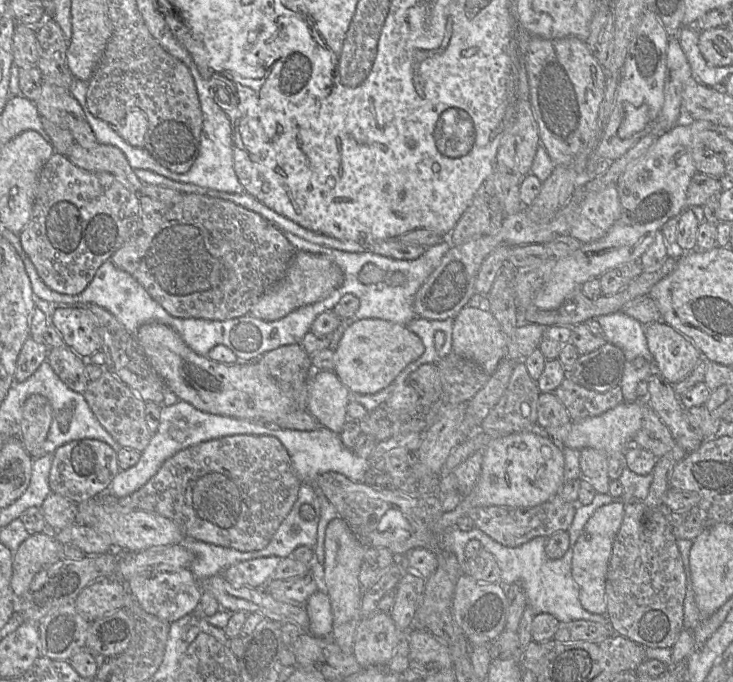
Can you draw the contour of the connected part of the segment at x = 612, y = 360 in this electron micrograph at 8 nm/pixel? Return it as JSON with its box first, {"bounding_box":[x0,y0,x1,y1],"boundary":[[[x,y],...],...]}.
{"bounding_box":[567,342,625,392],"boundary":[[[607,342],[595,351],[580,355],[567,376],[586,389],[606,392],[620,385],[625,362],[624,352]]]}

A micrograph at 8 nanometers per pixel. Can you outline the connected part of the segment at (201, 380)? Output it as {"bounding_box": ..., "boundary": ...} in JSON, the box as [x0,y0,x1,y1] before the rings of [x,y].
{"bounding_box":[135,322,300,425],"boundary":[[[156,322],[142,325],[135,334],[135,338],[166,387],[172,390],[179,400],[184,400],[201,411],[248,420],[257,425],[271,425],[293,408],[300,408],[294,407],[294,402],[280,389],[261,360],[238,361],[235,364],[213,361],[207,355],[201,356],[191,350],[171,327]]]}

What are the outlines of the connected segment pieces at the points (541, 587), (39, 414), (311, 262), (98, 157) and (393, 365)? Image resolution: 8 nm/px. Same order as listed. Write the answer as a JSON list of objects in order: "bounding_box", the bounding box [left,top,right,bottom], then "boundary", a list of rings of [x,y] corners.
[{"bounding_box":[438,493,638,623],"boundary":[[[596,493],[593,501],[589,505],[577,505],[575,516],[568,534],[570,545],[567,552],[560,559],[550,559],[545,552],[545,546],[548,537],[538,536],[518,547],[507,547],[492,539],[486,533],[478,528],[471,531],[462,531],[458,527],[453,526],[446,529],[438,536],[439,550],[453,552],[461,567],[465,564],[467,557],[465,556],[465,547],[470,540],[476,539],[481,542],[483,548],[494,555],[500,567],[501,576],[500,583],[507,587],[510,584],[519,581],[526,593],[527,607],[531,608],[535,615],[548,613],[554,616],[560,623],[571,622],[577,620],[588,620],[599,623],[608,623],[606,615],[593,614],[586,611],[579,601],[579,590],[572,577],[572,557],[574,546],[582,530],[596,509],[603,505],[613,503],[615,501],[638,501],[621,498],[614,498],[608,494]]]},{"bounding_box":[20,394,53,459],"boundary":[[[34,394],[25,401],[20,439],[26,451],[33,459],[47,454],[44,450],[44,443],[52,418],[53,409],[45,396]]]},{"bounding_box":[248,251,343,321],"boundary":[[[296,251],[283,278],[252,306],[248,314],[264,321],[281,319],[302,306],[326,298],[343,283],[343,280],[341,268],[328,257]]]},{"bounding_box":[65,143,143,194],"boundary":[[[74,143],[65,155],[77,167],[90,172],[108,172],[114,175],[130,190],[140,194],[143,183],[135,174],[133,168],[129,164],[125,154],[116,146],[98,143],[92,148],[84,148],[78,143]]]},{"bounding_box":[334,318,424,394],"boundary":[[[369,318],[351,324],[334,351],[334,372],[358,394],[375,394],[390,385],[400,372],[424,353],[422,340],[405,325]]]}]

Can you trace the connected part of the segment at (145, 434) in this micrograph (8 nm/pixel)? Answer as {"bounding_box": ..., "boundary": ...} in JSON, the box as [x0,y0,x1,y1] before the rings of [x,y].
{"bounding_box":[83,370,152,452],"boundary":[[[104,370],[95,381],[90,381],[83,395],[101,425],[124,448],[132,448],[143,452],[152,439],[145,418],[146,402],[135,391],[120,381],[114,374]]]}

